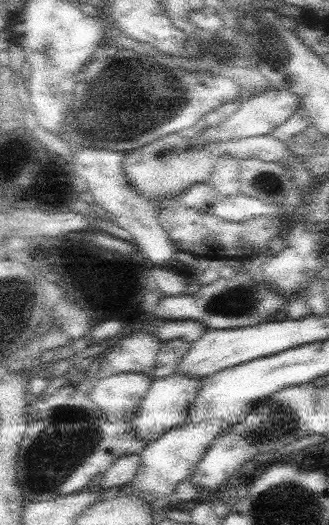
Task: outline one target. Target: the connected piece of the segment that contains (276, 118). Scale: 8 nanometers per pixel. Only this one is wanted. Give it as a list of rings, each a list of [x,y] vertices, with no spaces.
[[[289,89],[266,90],[241,102],[237,112],[217,127],[207,127],[204,131],[196,133],[197,143],[195,144],[199,144],[199,140],[203,140],[203,144],[211,144],[211,142],[227,142],[227,140],[241,140],[271,134],[275,128],[279,128],[293,116],[297,107],[302,107],[300,94]]]

